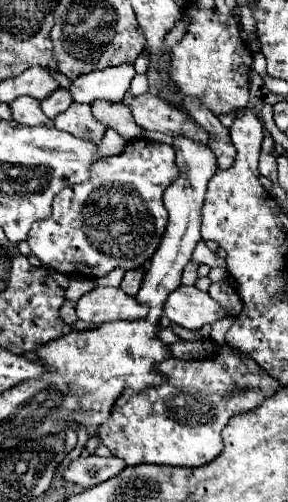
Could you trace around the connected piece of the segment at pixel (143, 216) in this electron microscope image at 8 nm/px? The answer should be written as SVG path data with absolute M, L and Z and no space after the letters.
M136 139L128 143L120 155L98 159L90 169L90 179L86 183L70 185L62 189L54 197L52 217L42 223L34 223L34 227L30 229L28 245L44 265L50 265L58 273L66 273L66 275L82 273L82 275L102 277L118 267L126 271L138 269L152 259L166 231L168 211L162 203L162 195L176 177L178 177L176 155L170 145Z

